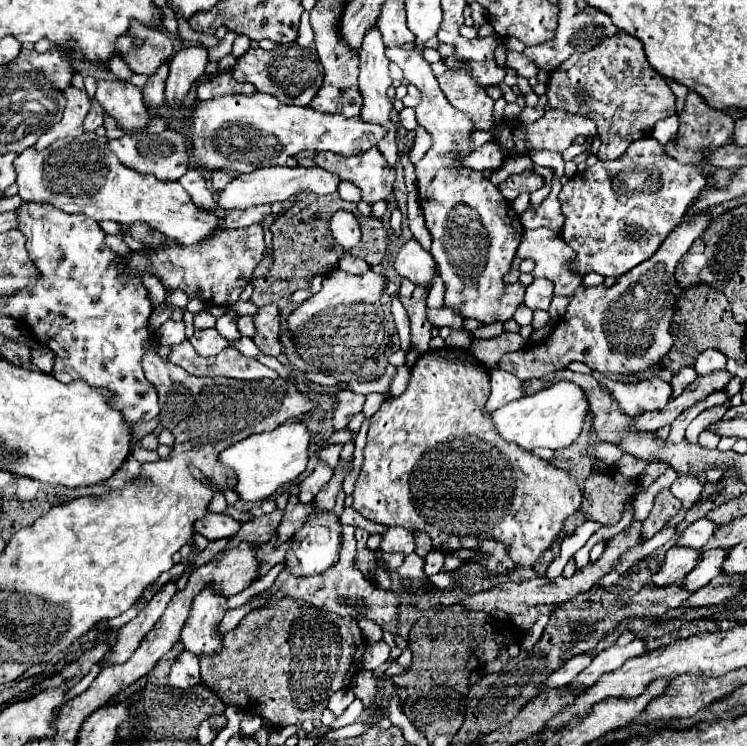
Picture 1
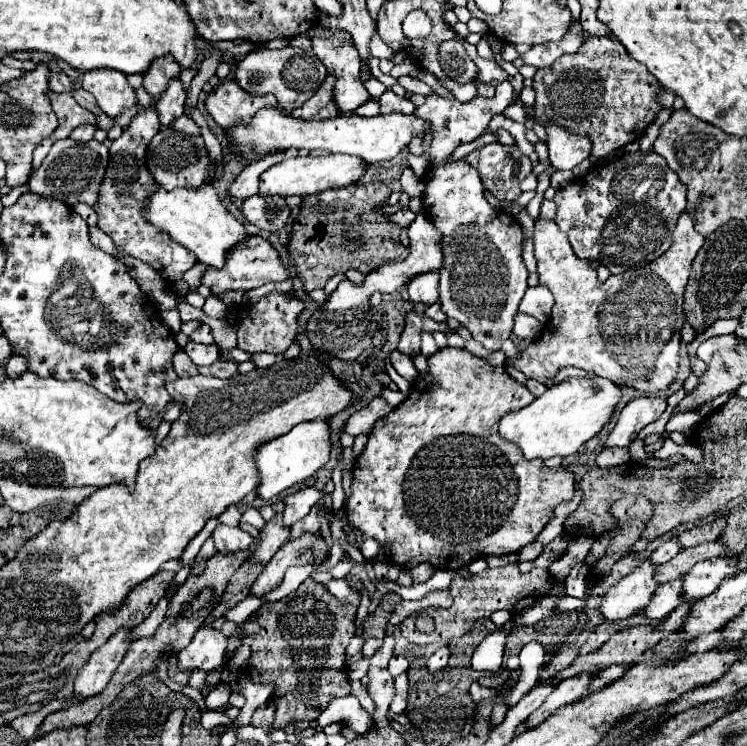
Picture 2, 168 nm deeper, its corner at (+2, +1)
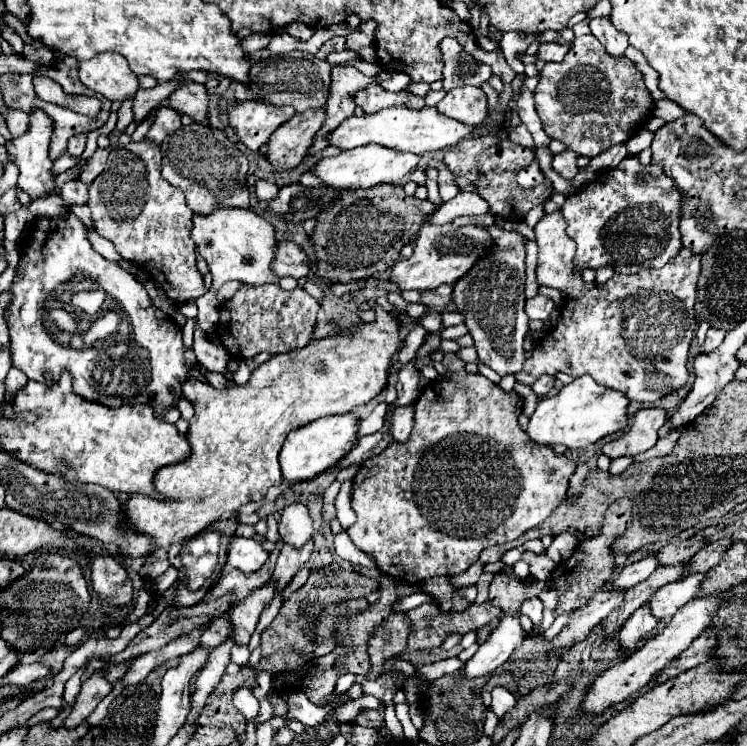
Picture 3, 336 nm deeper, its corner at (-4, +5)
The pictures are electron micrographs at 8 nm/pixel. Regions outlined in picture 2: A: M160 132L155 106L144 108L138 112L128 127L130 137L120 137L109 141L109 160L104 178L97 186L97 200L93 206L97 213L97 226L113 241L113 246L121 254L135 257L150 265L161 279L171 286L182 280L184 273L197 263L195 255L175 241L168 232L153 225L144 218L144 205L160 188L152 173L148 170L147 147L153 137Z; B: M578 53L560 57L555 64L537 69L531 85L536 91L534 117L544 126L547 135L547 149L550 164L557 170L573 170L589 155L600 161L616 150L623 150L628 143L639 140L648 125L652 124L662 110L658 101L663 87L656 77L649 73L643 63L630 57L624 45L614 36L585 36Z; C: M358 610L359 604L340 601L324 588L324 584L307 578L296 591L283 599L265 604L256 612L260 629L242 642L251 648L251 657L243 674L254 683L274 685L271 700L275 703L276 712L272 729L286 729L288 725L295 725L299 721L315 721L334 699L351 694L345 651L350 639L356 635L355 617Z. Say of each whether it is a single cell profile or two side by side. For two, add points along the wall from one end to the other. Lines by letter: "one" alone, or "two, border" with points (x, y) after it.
A: one
B: two, border (544, 127), (549, 122), (555, 122), (574, 134), (586, 136), (591, 144), (591, 154)
C: one

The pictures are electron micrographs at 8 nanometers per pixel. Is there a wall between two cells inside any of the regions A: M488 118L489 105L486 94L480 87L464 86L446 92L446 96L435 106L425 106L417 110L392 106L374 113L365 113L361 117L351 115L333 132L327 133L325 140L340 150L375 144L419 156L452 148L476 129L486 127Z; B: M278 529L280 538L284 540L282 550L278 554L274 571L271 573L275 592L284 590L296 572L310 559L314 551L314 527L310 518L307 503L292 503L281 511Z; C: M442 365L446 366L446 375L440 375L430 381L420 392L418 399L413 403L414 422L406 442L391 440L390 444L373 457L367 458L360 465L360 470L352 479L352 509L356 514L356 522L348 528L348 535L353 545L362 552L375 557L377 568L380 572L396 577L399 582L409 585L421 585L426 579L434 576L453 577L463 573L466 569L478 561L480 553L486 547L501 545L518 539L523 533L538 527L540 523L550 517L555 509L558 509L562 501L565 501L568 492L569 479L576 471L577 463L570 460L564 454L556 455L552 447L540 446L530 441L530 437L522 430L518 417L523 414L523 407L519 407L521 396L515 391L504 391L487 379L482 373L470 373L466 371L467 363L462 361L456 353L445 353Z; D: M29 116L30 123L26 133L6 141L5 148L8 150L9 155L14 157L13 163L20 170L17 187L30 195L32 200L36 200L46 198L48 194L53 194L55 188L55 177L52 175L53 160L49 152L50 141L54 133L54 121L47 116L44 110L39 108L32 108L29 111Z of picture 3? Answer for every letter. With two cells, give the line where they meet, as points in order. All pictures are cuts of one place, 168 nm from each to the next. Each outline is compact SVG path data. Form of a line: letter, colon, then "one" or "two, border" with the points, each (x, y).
A: two, border (435, 106), (439, 112), (476, 128)
B: two, border (311, 538), (300, 547), (295, 547), (289, 543), (285, 544)
C: one
D: one

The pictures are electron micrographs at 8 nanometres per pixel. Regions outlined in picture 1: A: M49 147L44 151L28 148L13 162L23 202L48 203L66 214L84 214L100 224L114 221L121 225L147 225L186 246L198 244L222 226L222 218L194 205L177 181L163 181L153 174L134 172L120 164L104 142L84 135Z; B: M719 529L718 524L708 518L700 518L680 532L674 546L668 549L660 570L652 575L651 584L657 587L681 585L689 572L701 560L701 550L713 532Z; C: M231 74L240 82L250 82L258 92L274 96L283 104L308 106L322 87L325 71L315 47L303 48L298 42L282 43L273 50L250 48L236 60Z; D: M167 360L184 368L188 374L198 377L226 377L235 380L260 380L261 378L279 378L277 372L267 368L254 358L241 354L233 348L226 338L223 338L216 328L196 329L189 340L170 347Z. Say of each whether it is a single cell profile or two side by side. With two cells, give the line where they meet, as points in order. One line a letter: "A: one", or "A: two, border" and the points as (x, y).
A: one
B: two, border (674, 546), (695, 546), (701, 548)
C: one
D: two, border (189, 340), (191, 345), (204, 356), (215, 355), (230, 344)

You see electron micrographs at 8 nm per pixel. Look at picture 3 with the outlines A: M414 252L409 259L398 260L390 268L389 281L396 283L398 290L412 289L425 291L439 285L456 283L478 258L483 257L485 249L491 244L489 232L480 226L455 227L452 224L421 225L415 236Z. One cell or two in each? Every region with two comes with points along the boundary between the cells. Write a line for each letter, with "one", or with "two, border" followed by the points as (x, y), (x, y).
A: one

